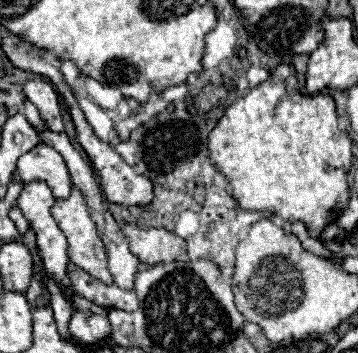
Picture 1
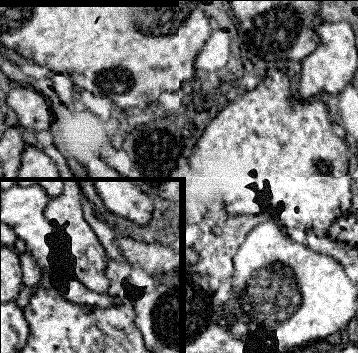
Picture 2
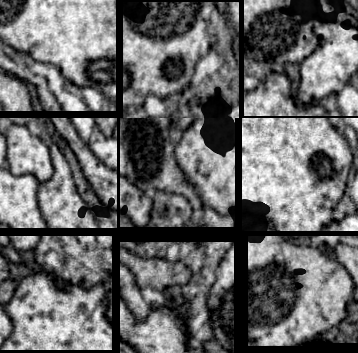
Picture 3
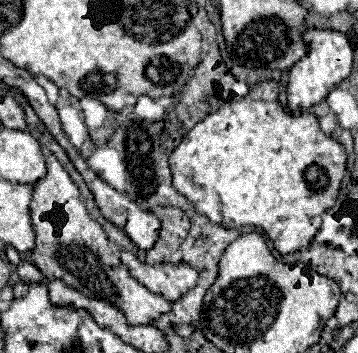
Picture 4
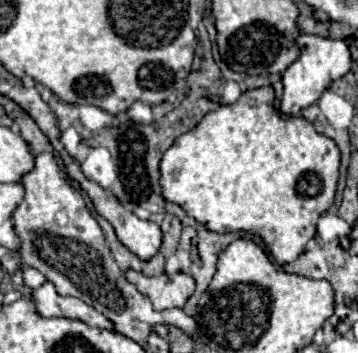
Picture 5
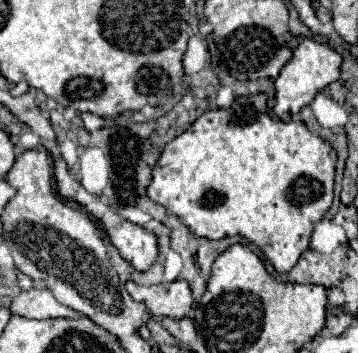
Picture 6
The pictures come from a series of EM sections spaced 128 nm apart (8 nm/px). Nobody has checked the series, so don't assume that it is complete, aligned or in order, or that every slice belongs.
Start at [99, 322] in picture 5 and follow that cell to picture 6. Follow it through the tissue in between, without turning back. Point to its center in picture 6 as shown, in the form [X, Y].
[36, 303]

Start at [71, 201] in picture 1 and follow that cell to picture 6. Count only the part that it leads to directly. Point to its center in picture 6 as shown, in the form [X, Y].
[54, 243]

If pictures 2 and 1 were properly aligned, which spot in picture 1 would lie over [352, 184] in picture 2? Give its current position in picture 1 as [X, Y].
[346, 185]

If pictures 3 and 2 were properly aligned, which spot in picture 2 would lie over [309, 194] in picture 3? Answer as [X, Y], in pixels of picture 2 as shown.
[312, 198]

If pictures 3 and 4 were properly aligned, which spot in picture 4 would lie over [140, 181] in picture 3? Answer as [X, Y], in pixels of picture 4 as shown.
[144, 189]

